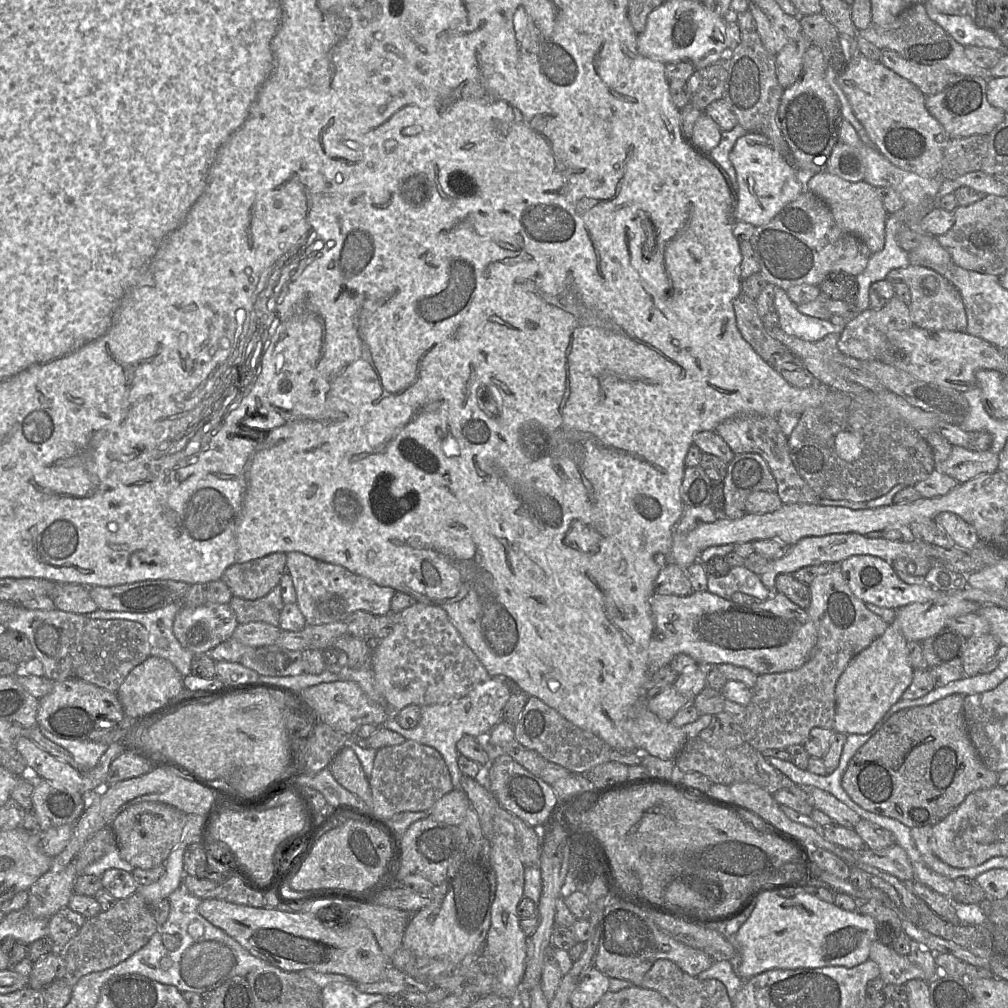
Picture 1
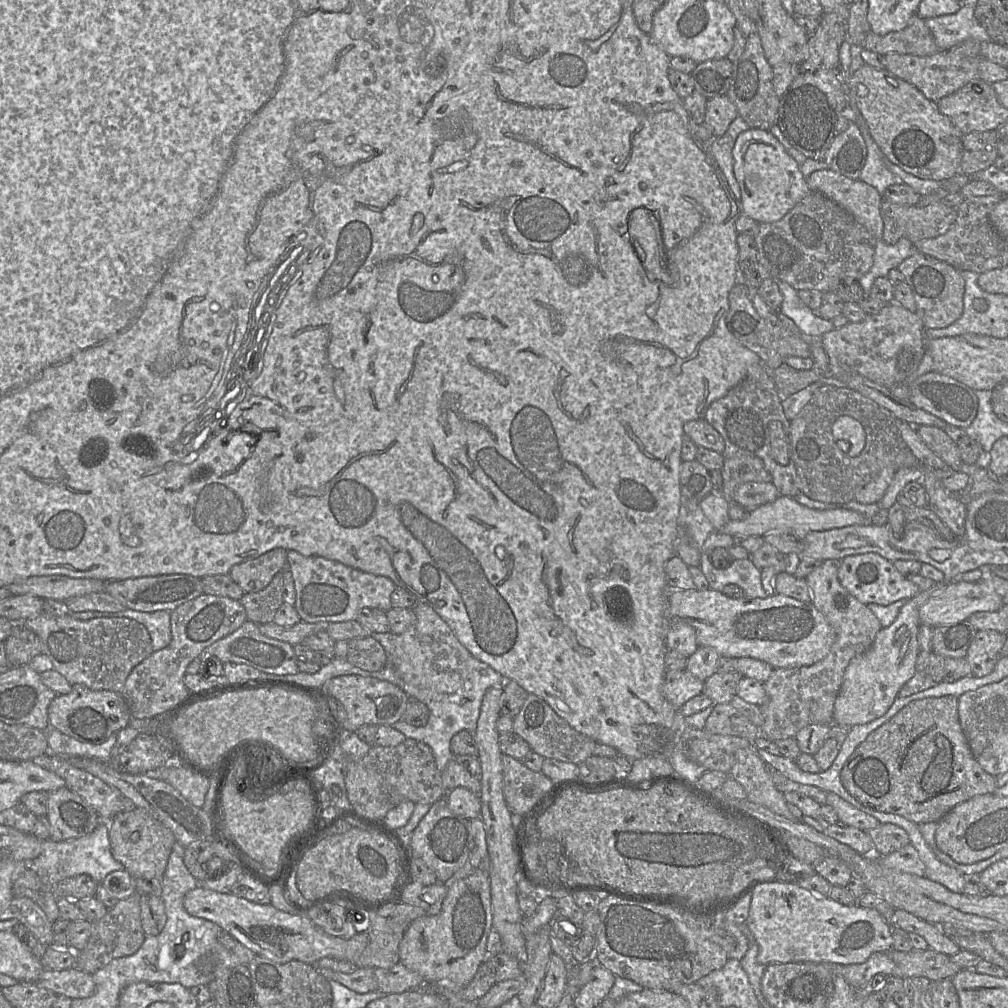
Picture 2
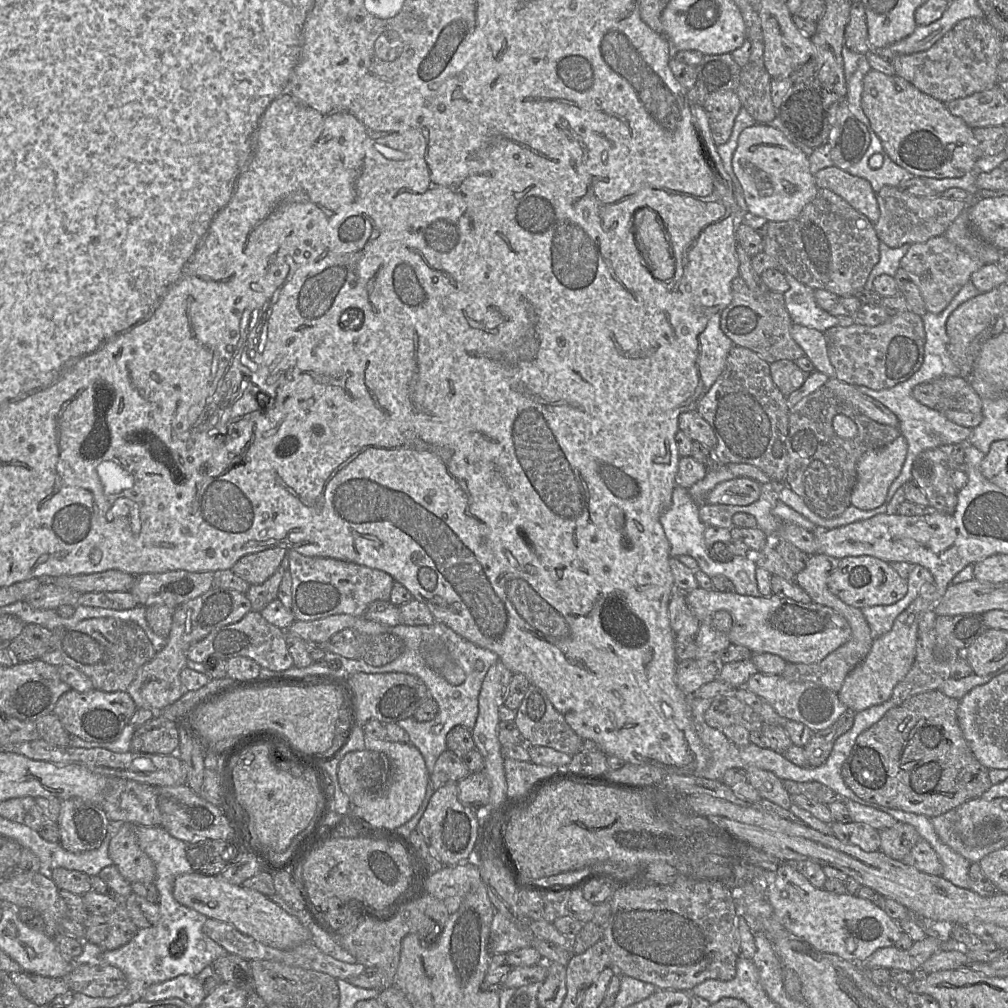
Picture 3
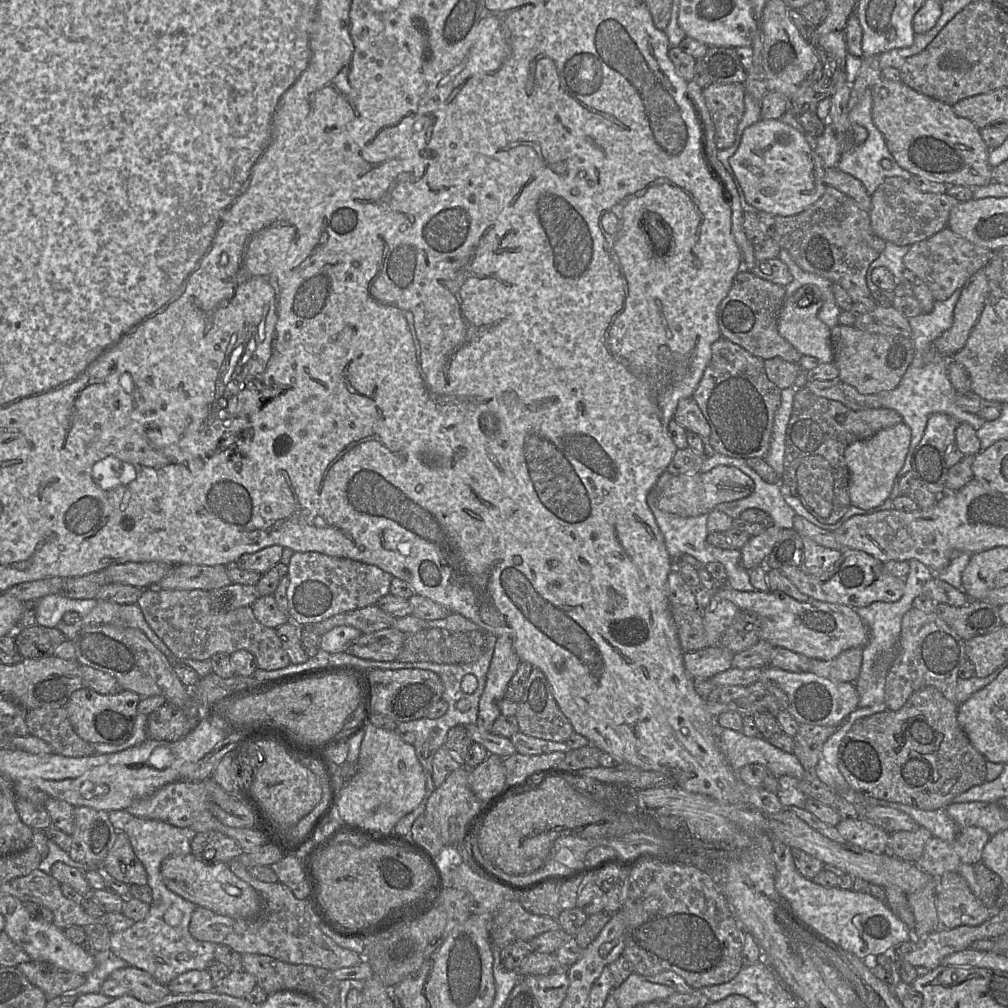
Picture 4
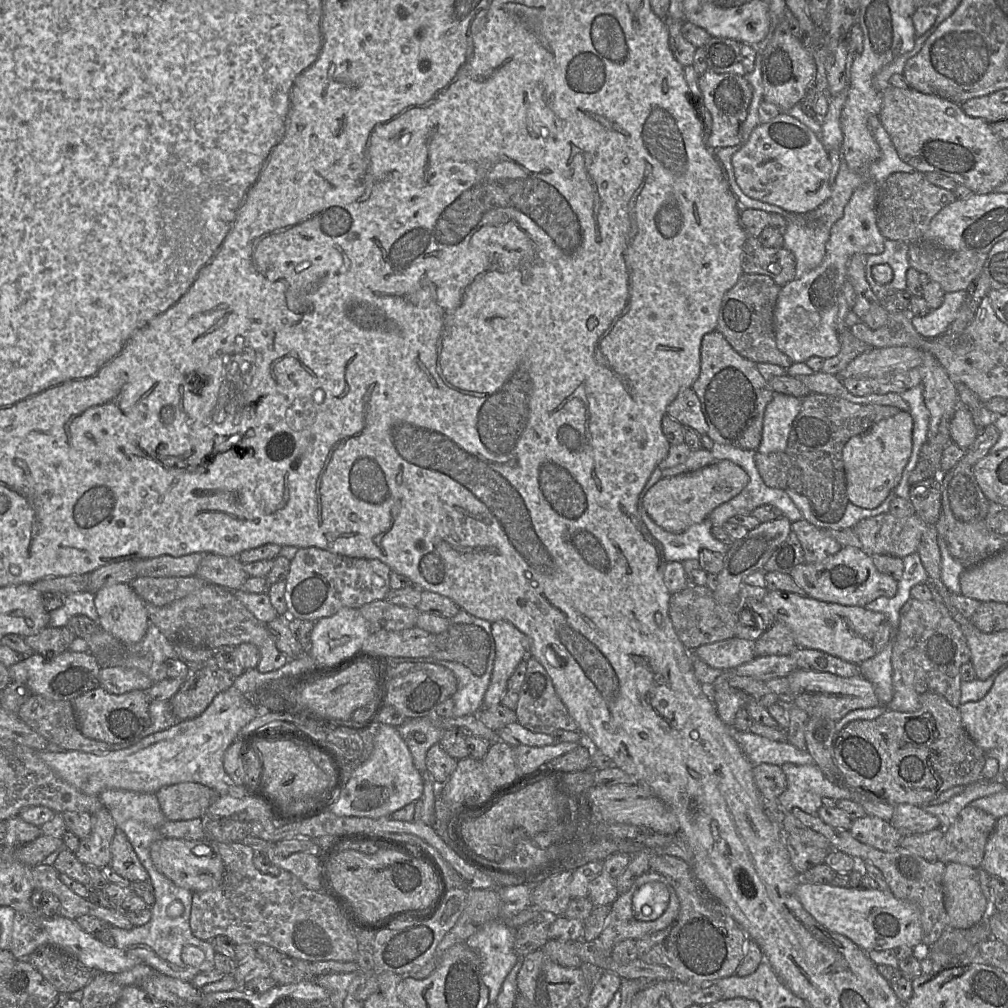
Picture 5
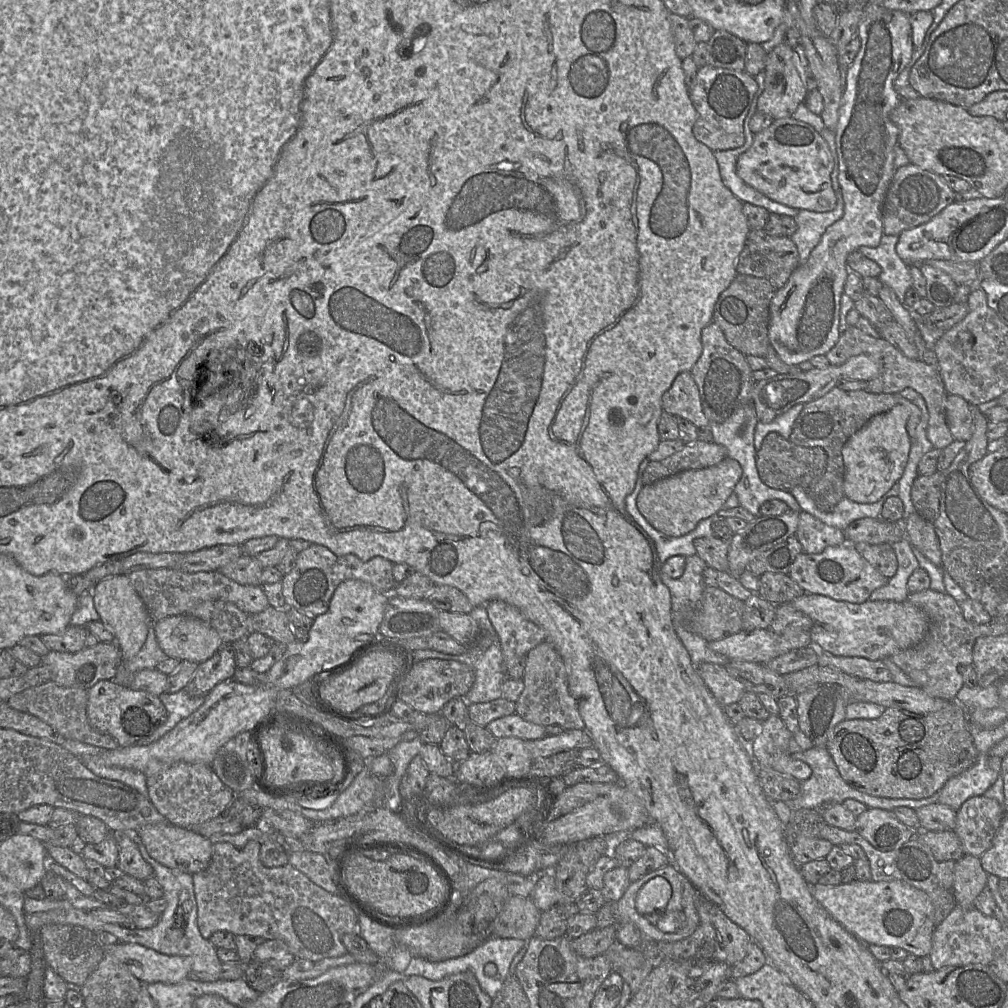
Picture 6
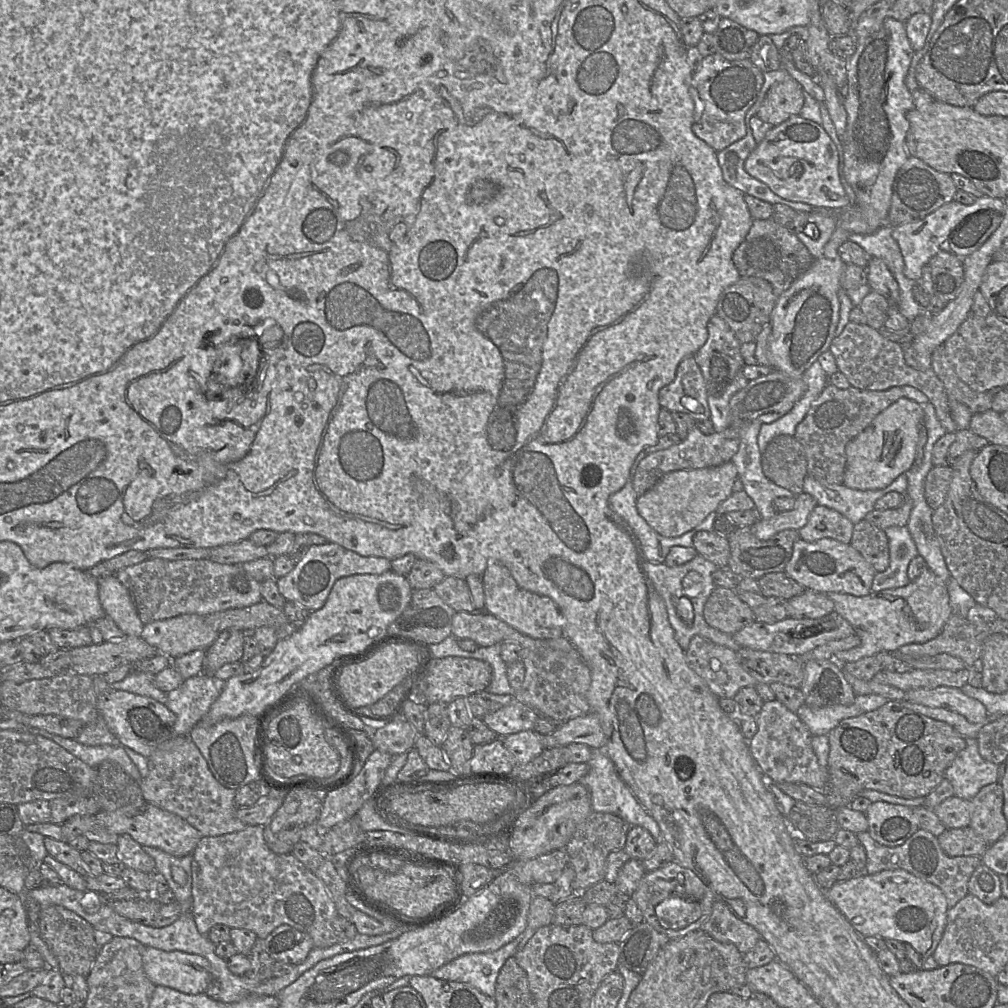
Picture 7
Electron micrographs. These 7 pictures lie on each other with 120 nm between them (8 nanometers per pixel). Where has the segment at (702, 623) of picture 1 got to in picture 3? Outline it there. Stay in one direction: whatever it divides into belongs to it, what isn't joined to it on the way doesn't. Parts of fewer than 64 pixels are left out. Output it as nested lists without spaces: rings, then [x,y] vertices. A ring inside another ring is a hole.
[[[697,587],[685,593],[687,606],[700,623],[709,623],[712,615],[719,610],[730,613],[733,625],[728,632],[729,642],[747,647],[752,653],[772,653],[787,663],[813,664],[820,662],[828,654],[846,643],[851,637],[851,628],[847,620],[832,608],[813,601],[802,603],[784,595],[772,593],[770,596],[747,596],[736,592],[721,592]]]

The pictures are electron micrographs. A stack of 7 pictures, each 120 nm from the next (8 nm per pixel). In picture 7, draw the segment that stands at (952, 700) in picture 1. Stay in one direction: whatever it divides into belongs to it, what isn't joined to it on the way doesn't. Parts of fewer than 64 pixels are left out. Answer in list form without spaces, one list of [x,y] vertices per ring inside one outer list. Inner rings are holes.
[[[889,700],[878,709],[842,720],[828,733],[828,780],[823,790],[827,806],[849,806],[863,790],[876,790],[901,798],[926,797],[944,779],[946,769],[966,747],[966,739],[945,722],[929,718],[906,708],[901,700]]]

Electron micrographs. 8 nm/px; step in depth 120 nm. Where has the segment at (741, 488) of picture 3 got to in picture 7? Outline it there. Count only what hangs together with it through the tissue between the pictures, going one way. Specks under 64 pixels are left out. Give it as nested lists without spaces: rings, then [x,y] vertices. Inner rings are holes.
[[[732,461],[714,467],[668,472],[637,498],[638,513],[660,535],[679,537],[716,511],[719,504],[733,493],[737,477],[738,471]]]

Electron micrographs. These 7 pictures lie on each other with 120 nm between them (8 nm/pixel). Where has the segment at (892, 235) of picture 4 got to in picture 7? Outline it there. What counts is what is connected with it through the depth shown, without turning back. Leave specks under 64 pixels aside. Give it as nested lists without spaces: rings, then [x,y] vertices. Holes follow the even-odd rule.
[[[909,156],[896,174],[888,212],[892,228],[925,218],[930,213],[954,200],[956,188],[950,174],[936,171],[921,159]]]

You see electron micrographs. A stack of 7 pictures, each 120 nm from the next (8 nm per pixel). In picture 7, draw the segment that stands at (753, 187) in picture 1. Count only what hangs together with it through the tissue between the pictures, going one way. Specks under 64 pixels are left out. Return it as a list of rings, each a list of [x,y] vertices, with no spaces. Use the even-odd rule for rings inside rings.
[[[792,116],[772,129],[745,160],[746,172],[786,200],[846,210],[849,198],[839,178],[837,148],[821,124]]]

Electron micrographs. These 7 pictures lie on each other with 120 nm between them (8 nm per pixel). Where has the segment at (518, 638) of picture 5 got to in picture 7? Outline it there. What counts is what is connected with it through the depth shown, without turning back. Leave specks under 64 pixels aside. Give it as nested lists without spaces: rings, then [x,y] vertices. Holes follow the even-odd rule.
[[[489,559],[482,575],[485,593],[485,611],[504,621],[517,631],[535,639],[553,639],[563,636],[564,617],[556,603],[520,588],[509,569],[500,561]]]

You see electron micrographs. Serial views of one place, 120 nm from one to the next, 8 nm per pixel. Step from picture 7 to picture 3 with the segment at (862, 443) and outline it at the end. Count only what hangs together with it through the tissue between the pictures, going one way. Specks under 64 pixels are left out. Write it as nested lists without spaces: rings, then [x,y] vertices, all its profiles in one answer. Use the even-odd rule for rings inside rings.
[[[899,435],[890,444],[865,453],[857,463],[857,481],[851,494],[851,504],[860,510],[872,510],[881,506],[888,489],[900,474],[907,454],[907,440]]]

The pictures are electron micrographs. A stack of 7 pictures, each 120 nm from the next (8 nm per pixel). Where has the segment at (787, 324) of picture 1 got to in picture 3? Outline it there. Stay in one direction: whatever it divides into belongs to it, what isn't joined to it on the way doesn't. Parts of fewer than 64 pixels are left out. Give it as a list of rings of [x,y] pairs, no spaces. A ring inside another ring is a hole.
[[[778,265],[778,270],[784,275],[789,284],[789,289],[784,293],[785,307],[791,320],[808,328],[825,332],[831,327],[838,325],[838,318],[821,309],[814,298],[812,288],[797,281],[785,268]],[[795,295],[802,295],[802,302],[797,304],[793,301]]]

